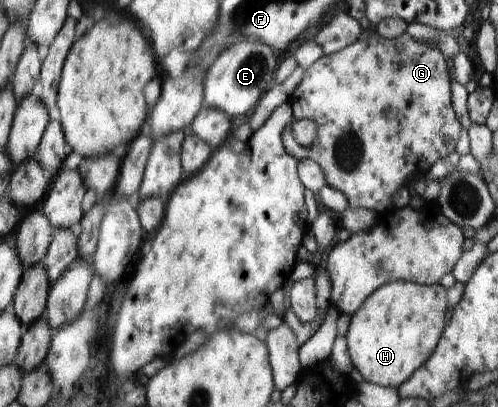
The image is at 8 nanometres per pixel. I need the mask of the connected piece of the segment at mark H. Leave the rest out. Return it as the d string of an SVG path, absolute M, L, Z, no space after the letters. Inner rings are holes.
M396 281L373 292L353 314L345 339L362 381L399 388L423 367L440 344L445 327L445 287Z

